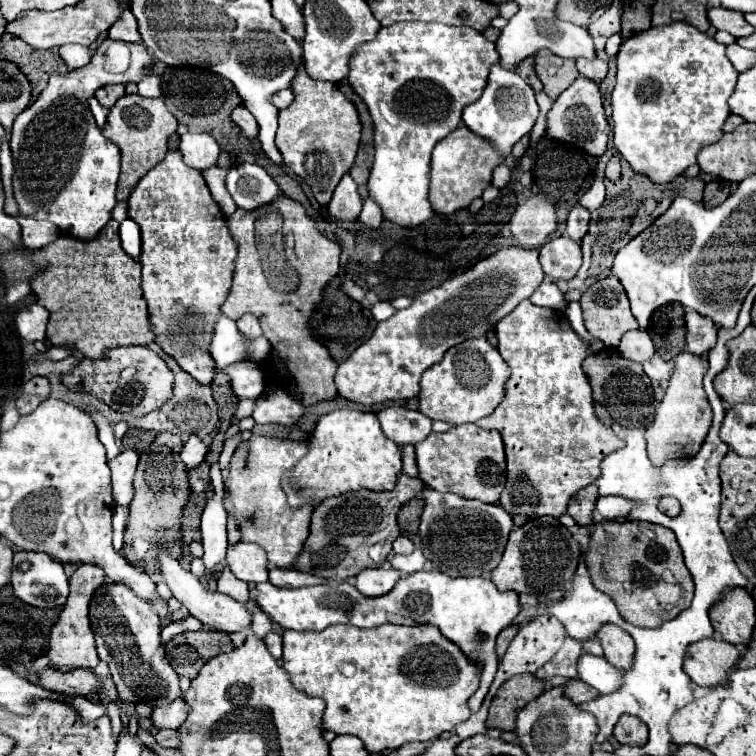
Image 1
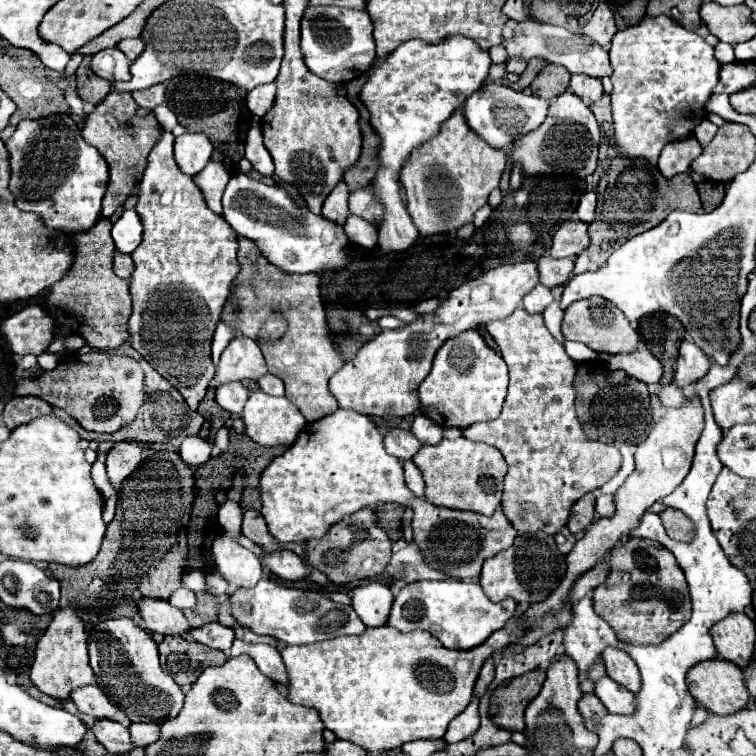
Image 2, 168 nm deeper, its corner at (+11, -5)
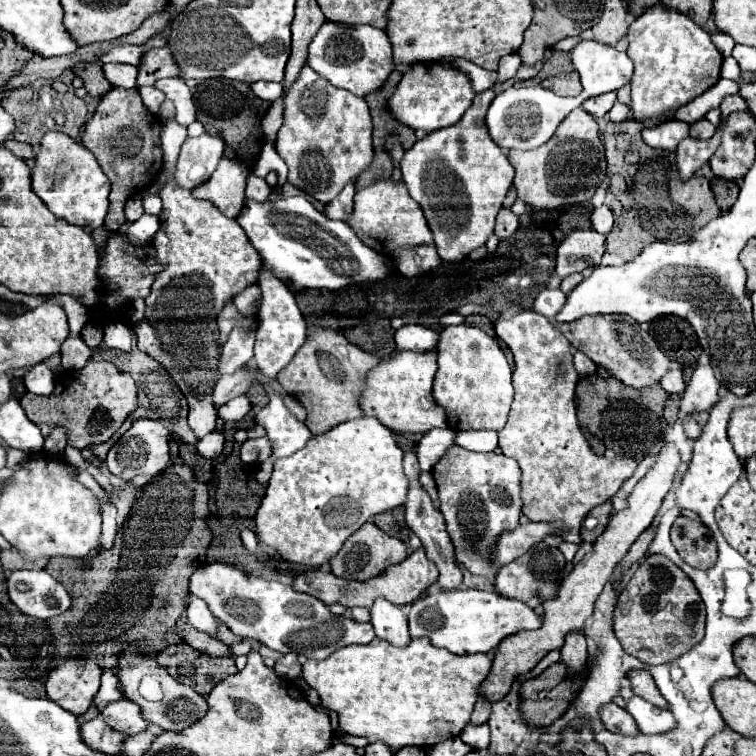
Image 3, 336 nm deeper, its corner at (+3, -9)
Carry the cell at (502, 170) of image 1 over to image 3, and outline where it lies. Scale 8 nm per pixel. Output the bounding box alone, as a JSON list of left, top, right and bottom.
[495,207,519,239]

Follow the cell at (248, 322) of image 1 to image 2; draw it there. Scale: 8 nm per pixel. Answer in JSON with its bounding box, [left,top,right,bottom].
[211,335,267,389]

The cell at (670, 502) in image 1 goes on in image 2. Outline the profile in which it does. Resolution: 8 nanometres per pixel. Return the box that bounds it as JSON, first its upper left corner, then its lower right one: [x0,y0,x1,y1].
[659,509,695,543]

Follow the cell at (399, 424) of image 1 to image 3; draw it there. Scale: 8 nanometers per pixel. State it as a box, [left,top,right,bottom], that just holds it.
[403,453,463,589]

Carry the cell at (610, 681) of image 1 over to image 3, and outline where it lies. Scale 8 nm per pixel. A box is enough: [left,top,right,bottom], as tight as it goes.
[625,695,675,733]

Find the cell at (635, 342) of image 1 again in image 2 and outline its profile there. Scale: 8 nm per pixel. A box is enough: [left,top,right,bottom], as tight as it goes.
[603,349,663,383]

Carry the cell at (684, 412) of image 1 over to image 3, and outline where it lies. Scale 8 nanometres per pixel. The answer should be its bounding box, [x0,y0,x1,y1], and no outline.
[479,443,681,701]

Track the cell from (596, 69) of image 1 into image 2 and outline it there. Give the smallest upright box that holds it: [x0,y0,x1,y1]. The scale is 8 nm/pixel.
[569,75,603,105]

